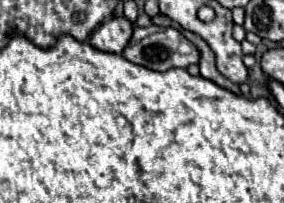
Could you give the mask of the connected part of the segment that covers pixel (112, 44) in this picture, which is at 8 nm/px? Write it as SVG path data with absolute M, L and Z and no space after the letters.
M111 18L107 22L103 22L89 38L89 44L97 50L103 52L113 52L113 54L121 54L123 48L127 46L129 38L131 38L133 26L129 20L125 18Z

